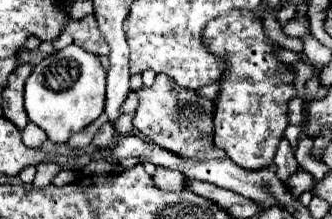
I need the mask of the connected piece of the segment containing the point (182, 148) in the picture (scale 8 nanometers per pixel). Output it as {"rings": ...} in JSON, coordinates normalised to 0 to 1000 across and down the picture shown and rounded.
{"rings":[[[476,338],[464,393],[434,393],[410,420],[422,484],[404,521],[404,584],[422,594],[458,658],[566,731],[645,731],[681,721],[675,685],[657,685],[639,648],[639,511],[645,466],[633,447],[602,447],[578,411],[536,411],[500,338]]]}

